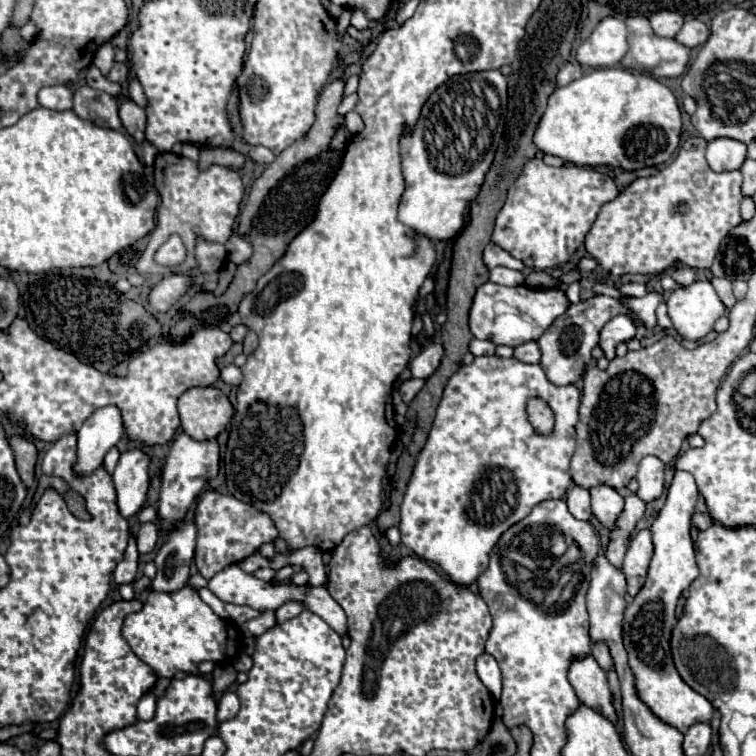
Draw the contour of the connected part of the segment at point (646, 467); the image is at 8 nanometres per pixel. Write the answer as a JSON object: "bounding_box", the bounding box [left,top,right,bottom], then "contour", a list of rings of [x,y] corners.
{"bounding_box":[636,455,664,503],"contour":[[[648,455],[640,461],[640,467],[638,467],[638,475],[636,475],[638,483],[640,483],[640,489],[638,489],[638,497],[648,503],[648,501],[654,501],[656,497],[662,495],[664,491],[664,463],[654,457],[654,455]]]}

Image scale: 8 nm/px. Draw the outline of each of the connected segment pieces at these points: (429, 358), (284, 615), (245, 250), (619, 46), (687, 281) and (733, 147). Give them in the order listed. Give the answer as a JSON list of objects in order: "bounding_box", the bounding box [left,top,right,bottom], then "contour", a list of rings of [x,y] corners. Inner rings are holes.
[{"bounding_box":[410,343,444,379],"contour":[[[430,343],[418,357],[412,359],[410,363],[410,371],[412,377],[420,377],[420,379],[428,379],[440,365],[444,355],[444,349],[440,343]]]},{"bounding_box":[276,601,306,623],"contour":[[[288,601],[288,603],[284,603],[284,605],[276,611],[278,623],[284,623],[284,621],[288,621],[288,619],[296,617],[296,615],[298,615],[298,613],[302,613],[304,609],[306,609],[306,605],[304,605],[304,603],[300,603],[300,601]]]},{"bounding_box":[226,235,252,265],"contour":[[[236,235],[230,237],[230,241],[226,243],[226,249],[228,249],[230,261],[234,261],[236,265],[244,263],[244,261],[252,255],[252,247],[250,247],[250,243],[246,243],[244,239],[238,239]]]},{"bounding_box":[576,17,626,67],"contour":[[[606,17],[578,47],[576,59],[586,67],[616,67],[626,51],[626,23],[616,17]]]},{"bounding_box":[672,267,696,287],"contour":[[[678,267],[678,269],[672,271],[672,279],[674,279],[678,285],[688,287],[688,285],[692,285],[692,283],[696,281],[696,273],[694,273],[694,269],[690,269],[690,267]]]},{"bounding_box":[706,139,746,171],"contour":[[[712,139],[706,147],[706,161],[714,171],[732,171],[740,169],[746,161],[746,145],[736,139]]]}]

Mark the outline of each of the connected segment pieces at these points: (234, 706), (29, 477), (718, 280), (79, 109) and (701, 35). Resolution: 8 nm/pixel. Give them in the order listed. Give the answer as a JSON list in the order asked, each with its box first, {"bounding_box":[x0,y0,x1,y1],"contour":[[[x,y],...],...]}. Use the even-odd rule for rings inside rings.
[{"bounding_box":[218,691,240,723],"contour":[[[230,691],[224,693],[224,697],[218,705],[218,721],[222,723],[222,721],[228,721],[228,719],[234,719],[238,709],[240,709],[240,703],[238,703],[236,693],[230,693]]]},{"bounding_box":[10,435,38,487],"contour":[[[14,435],[10,439],[10,445],[12,445],[14,455],[16,455],[16,469],[18,469],[20,477],[22,477],[22,481],[24,481],[24,485],[30,487],[34,483],[34,465],[36,465],[38,449],[24,435]]]},{"bounding_box":[710,277,736,309],"contour":[[[712,277],[712,279],[710,279],[710,283],[714,285],[716,293],[720,295],[720,301],[722,301],[728,309],[732,309],[732,307],[736,305],[734,295],[732,295],[732,283],[730,283],[728,279],[722,279],[722,277]]]},{"bounding_box":[74,87,122,129],"contour":[[[78,87],[74,91],[74,113],[78,113],[82,119],[92,121],[98,127],[108,127],[108,129],[122,127],[118,117],[118,99],[102,91]]]},{"bounding_box":[676,19,710,49],"contour":[[[692,19],[692,21],[684,23],[684,27],[680,29],[680,33],[676,35],[676,41],[680,41],[682,45],[686,45],[686,47],[692,49],[692,47],[698,47],[698,45],[706,43],[708,37],[710,37],[710,29],[702,21]]]}]

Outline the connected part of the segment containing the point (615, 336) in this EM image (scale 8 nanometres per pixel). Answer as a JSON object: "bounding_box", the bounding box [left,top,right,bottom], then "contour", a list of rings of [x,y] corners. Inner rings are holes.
{"bounding_box":[600,315,636,359],"contour":[[[616,315],[610,319],[600,333],[600,347],[606,353],[606,359],[614,359],[614,347],[622,341],[630,341],[636,335],[636,325],[630,315]]]}

